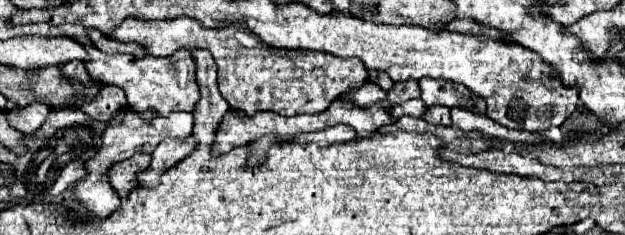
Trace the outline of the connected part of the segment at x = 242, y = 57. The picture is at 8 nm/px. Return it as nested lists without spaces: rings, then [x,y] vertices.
[[[186,17],[146,23],[142,23],[142,19],[126,19],[126,23],[122,23],[112,37],[126,43],[136,41],[156,57],[174,55],[178,49],[210,51],[218,65],[220,93],[230,107],[244,111],[248,117],[258,111],[274,111],[284,117],[298,113],[320,113],[342,93],[360,89],[368,79],[364,63],[356,57],[344,59],[304,49],[276,49],[262,43],[252,31],[246,31],[242,23],[234,23],[224,29],[204,29],[200,23]]]

